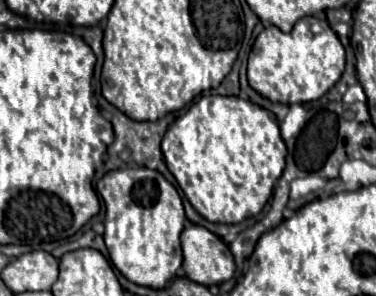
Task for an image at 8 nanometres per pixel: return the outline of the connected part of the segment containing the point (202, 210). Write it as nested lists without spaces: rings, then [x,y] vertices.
[[[203,95],[201,96],[182,117],[178,117],[170,129],[166,131],[166,135],[162,139],[162,154],[166,159],[166,165],[170,169],[170,173],[176,177],[180,189],[184,191],[184,195],[188,197],[188,201],[194,205],[194,209],[208,221],[212,223],[240,223],[244,221],[246,217],[254,217],[262,211],[262,207],[266,205],[266,201],[270,199],[272,195],[272,189],[274,189],[274,183],[280,179],[282,175],[282,169],[284,169],[284,159],[286,159],[286,145],[280,137],[280,129],[278,129],[278,121],[274,119],[274,115],[250,101],[244,101],[238,96],[222,96],[222,95]]]

